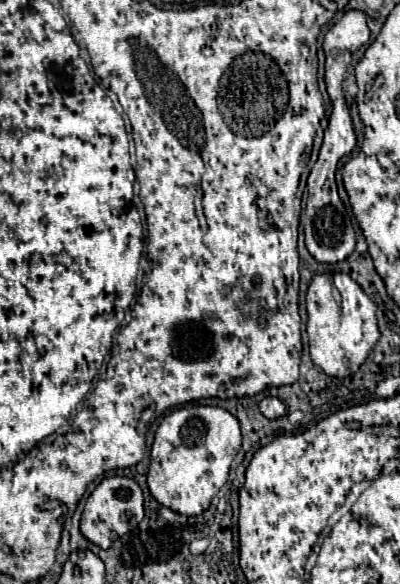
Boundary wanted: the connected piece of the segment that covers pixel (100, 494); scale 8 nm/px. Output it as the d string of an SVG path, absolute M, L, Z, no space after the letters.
M112 476L104 478L86 500L80 530L92 544L106 550L114 538L134 530L142 522L142 518L144 518L144 500L138 482L126 476Z

